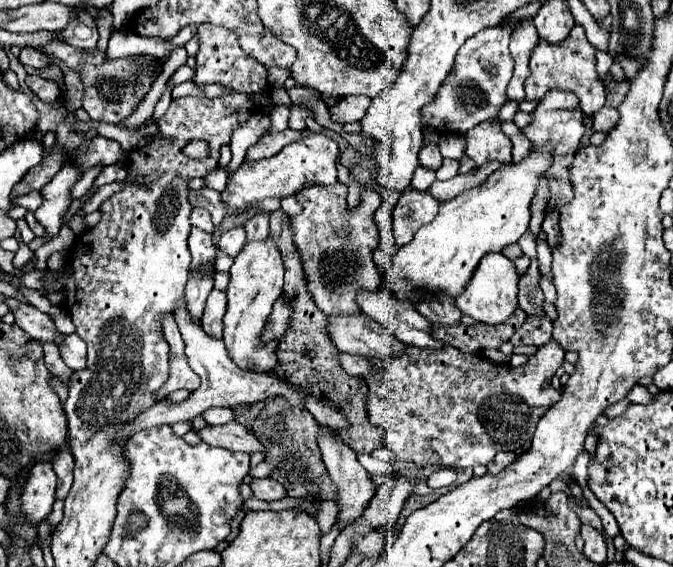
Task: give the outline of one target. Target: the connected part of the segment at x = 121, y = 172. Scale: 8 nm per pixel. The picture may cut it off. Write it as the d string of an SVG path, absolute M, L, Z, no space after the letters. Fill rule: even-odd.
M107 165L101 171L101 175L93 181L93 187L103 187L113 181L125 181L125 177L127 177L127 169L123 165Z

